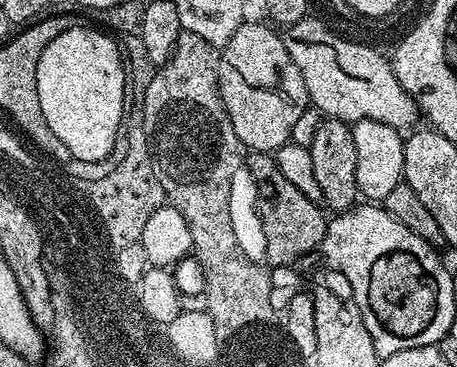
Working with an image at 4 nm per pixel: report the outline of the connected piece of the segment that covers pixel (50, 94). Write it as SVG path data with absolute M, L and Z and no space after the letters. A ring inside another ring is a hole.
M77 24L69 30L61 29L42 52L40 97L44 113L52 129L81 158L99 158L109 147L105 124L117 119L120 103L120 64L113 50L116 43L112 34L102 38L87 32L83 24Z

